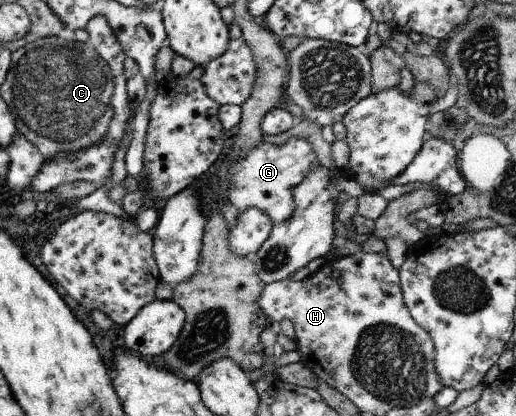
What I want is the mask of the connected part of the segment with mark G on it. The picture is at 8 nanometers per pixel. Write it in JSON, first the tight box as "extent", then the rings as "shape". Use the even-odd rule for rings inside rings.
{"extent":[228,138,321,225],"shape":[[[301,138],[290,139],[281,146],[274,146],[263,141],[257,149],[250,150],[247,157],[238,158],[233,163],[233,168],[228,174],[230,177],[228,201],[235,205],[239,212],[259,208],[259,211],[269,216],[273,225],[283,223],[294,212],[293,188],[303,181],[309,170],[321,166],[321,163],[312,145]]]}

